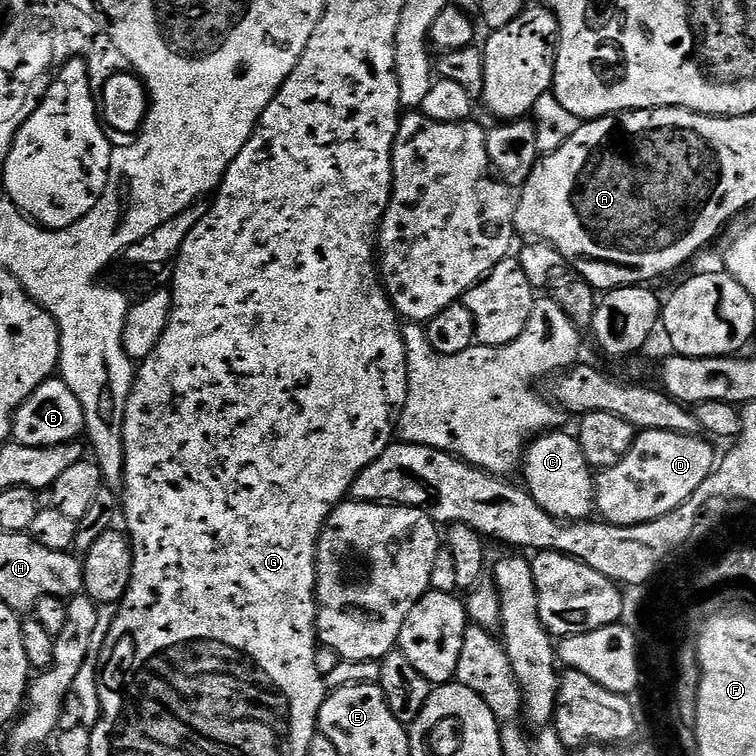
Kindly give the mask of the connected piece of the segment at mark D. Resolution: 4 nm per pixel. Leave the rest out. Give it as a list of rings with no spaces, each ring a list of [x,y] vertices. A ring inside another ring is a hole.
[[[640,430],[636,433],[636,440],[630,446],[626,458],[614,466],[597,471],[594,476],[594,508],[599,519],[606,524],[618,527],[636,527],[639,524],[650,523],[654,519],[670,514],[676,507],[684,503],[718,463],[718,453],[707,444],[707,439],[699,435],[687,436],[681,432],[667,432],[666,430]]]

